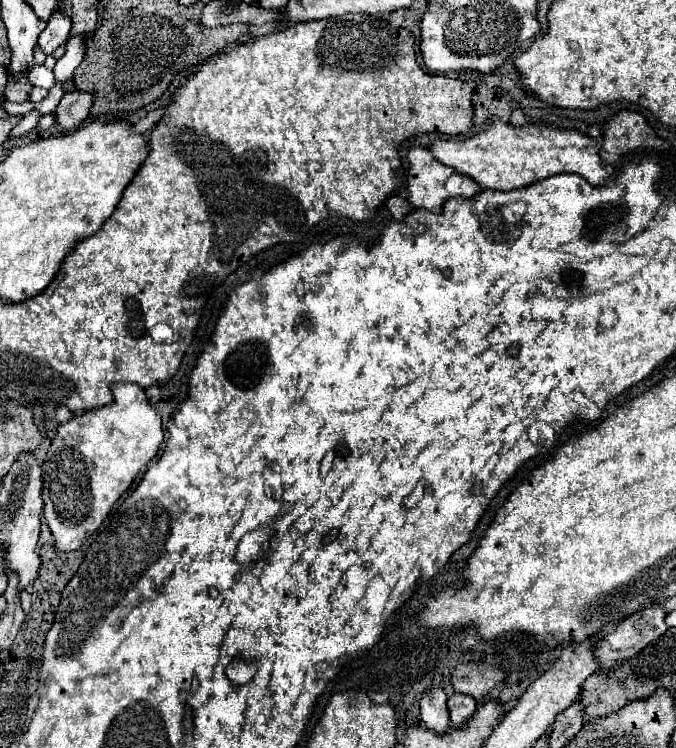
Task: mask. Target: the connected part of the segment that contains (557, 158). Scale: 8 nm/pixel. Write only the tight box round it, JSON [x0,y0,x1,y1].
[430,118,608,190]

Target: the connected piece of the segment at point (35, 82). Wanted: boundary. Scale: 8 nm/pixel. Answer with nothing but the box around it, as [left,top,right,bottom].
[28,66,56,90]

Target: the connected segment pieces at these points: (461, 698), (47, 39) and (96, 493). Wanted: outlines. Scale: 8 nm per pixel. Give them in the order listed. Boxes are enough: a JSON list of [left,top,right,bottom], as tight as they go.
[[448,692,476,728],[38,8,72,54],[42,382,164,552]]

